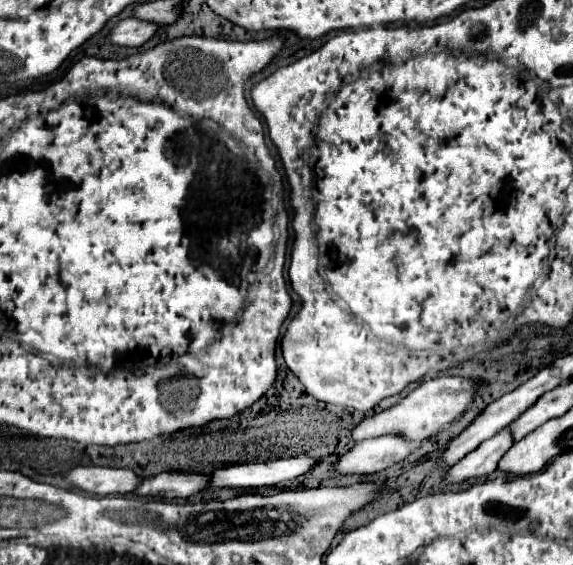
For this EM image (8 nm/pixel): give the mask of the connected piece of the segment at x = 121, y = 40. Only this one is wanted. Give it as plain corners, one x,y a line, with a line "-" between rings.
123,19
117,23
117,27
111,31
109,41
115,45
125,47
141,47
145,45
163,25
153,21
139,21
139,19

